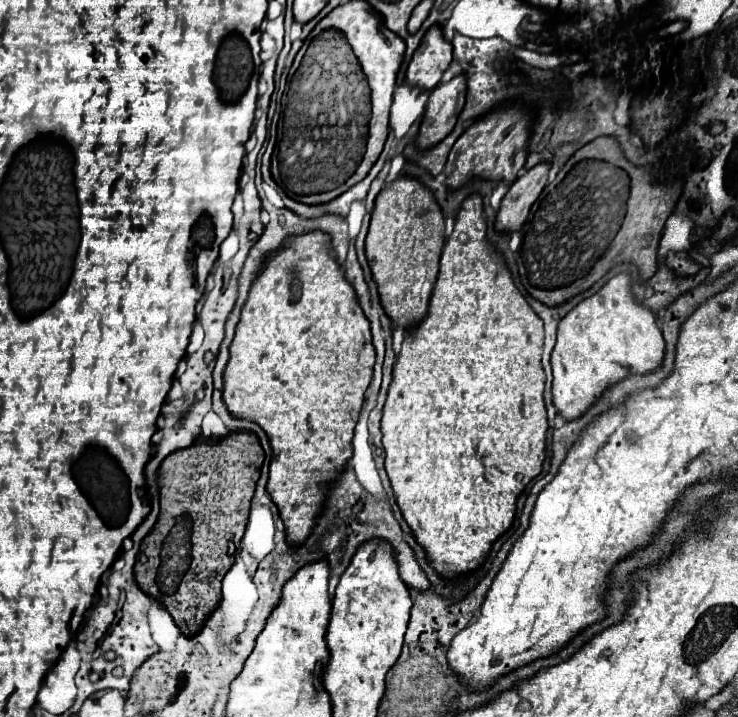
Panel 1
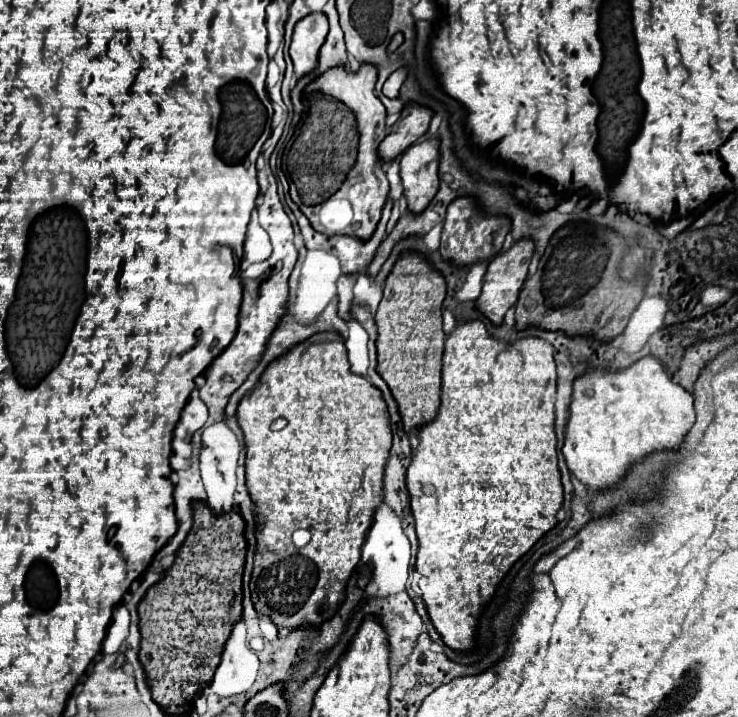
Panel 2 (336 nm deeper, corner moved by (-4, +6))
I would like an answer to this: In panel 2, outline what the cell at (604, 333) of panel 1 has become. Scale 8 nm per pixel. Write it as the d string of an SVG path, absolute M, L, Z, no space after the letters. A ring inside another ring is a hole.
M646 356L622 372L604 372L594 370L584 374L574 382L574 394L570 404L570 422L566 428L566 442L562 448L568 470L576 480L580 480L588 490L608 490L618 484L628 470L658 450L678 450L686 434L694 424L692 394L688 394L680 384L676 384L664 366L654 358Z

